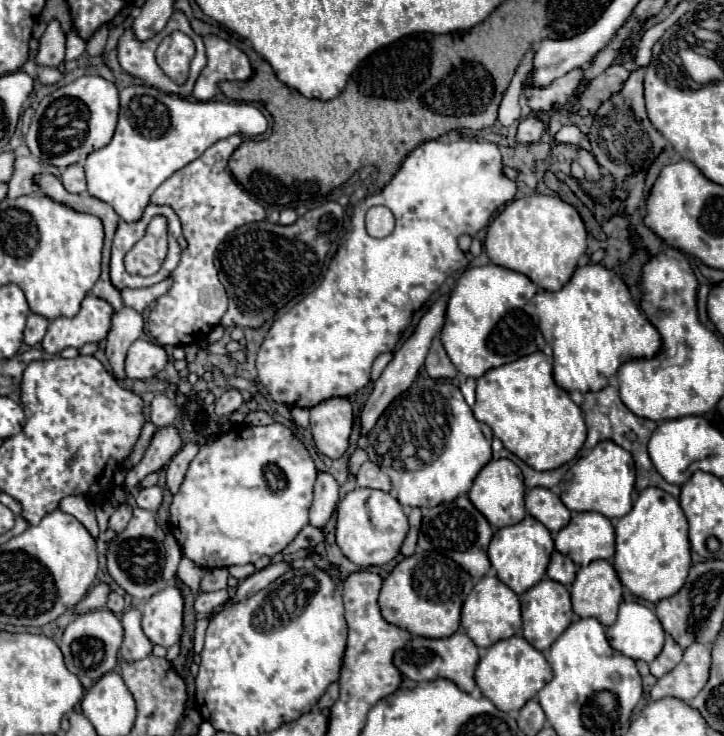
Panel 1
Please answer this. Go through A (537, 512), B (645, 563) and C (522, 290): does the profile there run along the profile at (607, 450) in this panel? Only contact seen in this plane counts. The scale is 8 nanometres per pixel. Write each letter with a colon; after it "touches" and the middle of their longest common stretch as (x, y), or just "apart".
A: touches (564, 503)
B: touches (631, 505)
C: apart

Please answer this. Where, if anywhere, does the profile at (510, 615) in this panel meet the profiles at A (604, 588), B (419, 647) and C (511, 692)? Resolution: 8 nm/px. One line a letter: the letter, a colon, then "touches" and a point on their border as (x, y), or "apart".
A: apart
B: touches (471, 639)
C: touches (502, 639)

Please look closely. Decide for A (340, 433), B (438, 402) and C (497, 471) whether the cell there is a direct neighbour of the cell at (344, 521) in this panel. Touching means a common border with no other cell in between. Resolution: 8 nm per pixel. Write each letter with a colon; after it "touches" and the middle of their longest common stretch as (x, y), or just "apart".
A: apart
B: touches (397, 500)
C: apart

